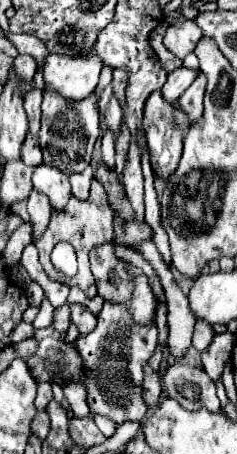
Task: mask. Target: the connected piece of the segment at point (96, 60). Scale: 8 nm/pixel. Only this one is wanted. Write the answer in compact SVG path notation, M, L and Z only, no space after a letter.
M95 47L85 55L63 57L49 55L45 67L45 89L55 89L73 101L87 97L99 83L99 71L103 67Z

